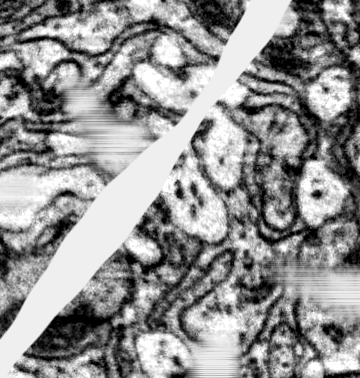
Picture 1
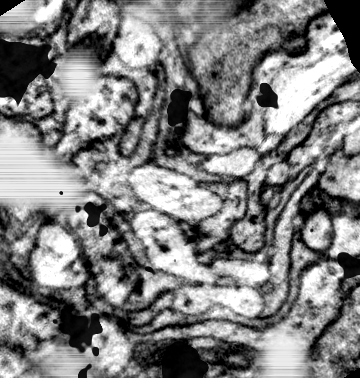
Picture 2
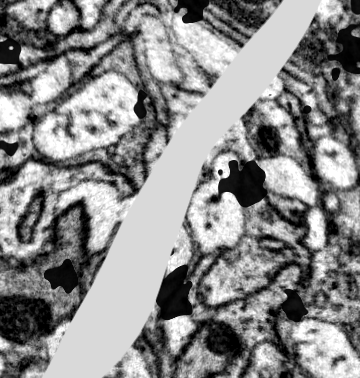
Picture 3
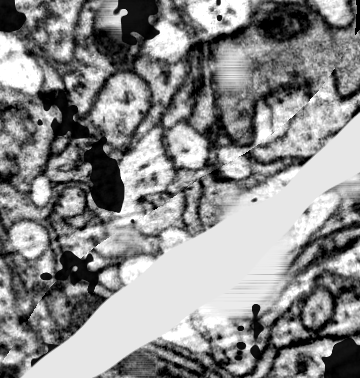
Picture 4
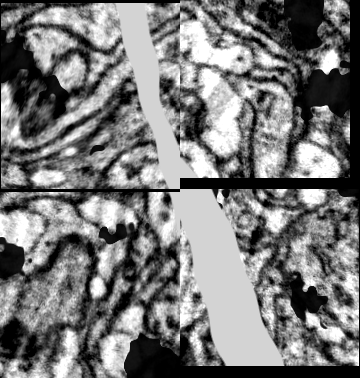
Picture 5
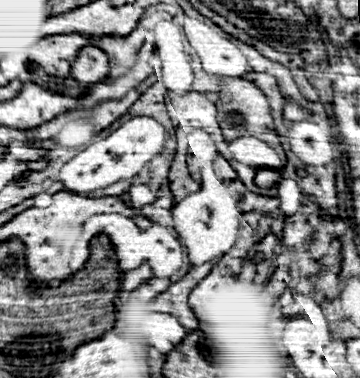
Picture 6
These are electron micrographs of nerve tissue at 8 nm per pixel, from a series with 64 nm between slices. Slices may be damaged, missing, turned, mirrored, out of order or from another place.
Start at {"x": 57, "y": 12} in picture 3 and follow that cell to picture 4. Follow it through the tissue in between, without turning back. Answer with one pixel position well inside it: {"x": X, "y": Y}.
{"x": 316, "y": 307}

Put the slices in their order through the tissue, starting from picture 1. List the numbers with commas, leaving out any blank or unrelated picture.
1, 2, 5, 4, 6, 3

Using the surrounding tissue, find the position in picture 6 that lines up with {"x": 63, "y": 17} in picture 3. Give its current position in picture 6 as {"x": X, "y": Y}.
{"x": 91, "y": 57}

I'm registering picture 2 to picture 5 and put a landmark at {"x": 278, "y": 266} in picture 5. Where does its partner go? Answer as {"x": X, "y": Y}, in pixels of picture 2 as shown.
{"x": 52, "y": 139}

